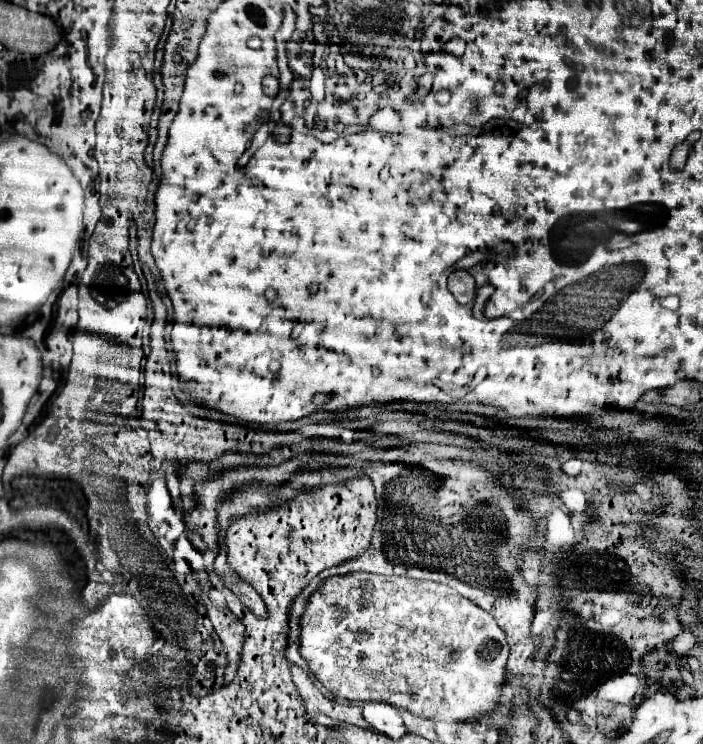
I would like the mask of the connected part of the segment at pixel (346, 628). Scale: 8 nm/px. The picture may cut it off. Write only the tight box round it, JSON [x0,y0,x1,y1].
[299,572,509,724]

